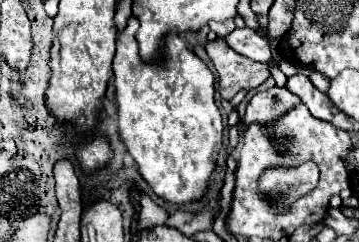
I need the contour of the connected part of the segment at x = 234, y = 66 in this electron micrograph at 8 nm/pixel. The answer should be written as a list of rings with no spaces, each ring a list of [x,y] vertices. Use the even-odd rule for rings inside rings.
[[[223,38],[207,42],[205,50],[215,64],[223,100],[231,100],[239,90],[255,90],[269,78],[269,68],[265,64],[237,54]]]

